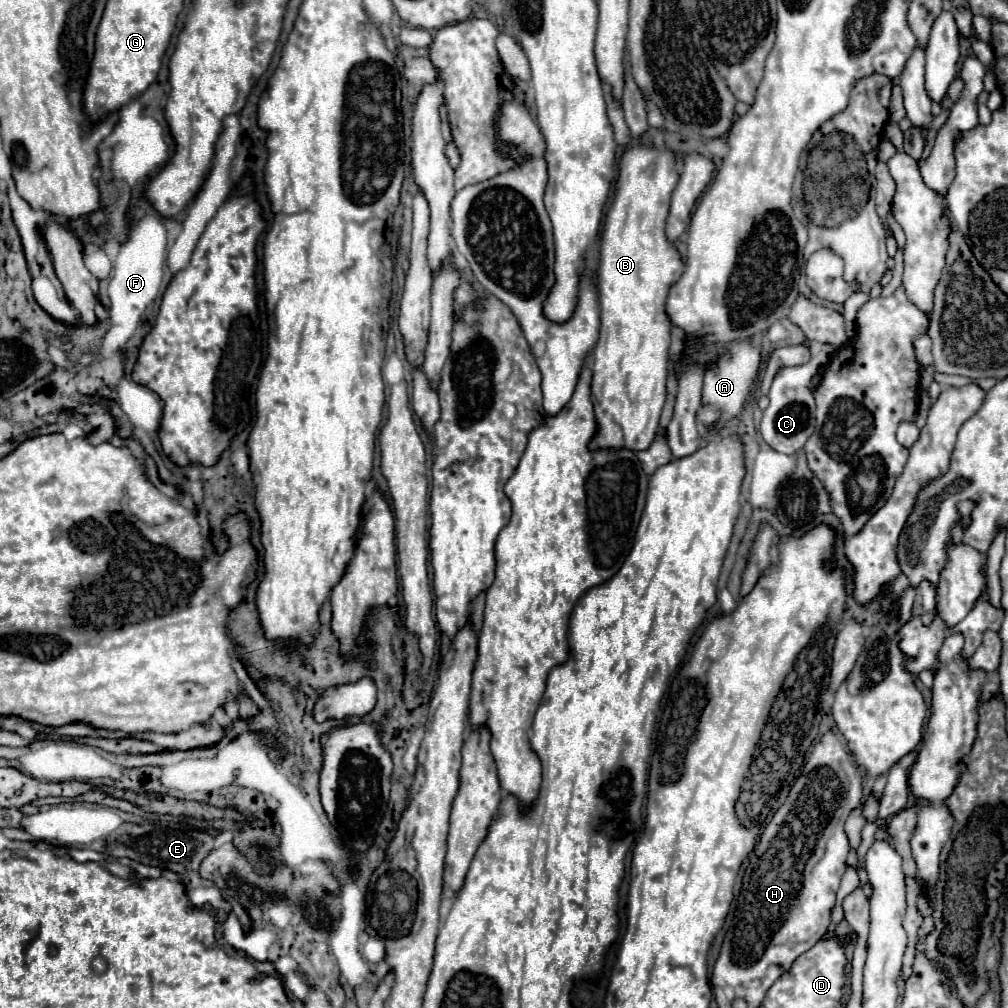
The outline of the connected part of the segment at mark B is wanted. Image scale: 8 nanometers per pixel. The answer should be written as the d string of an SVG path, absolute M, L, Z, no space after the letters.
M636 146L630 148L628 152L624 152L622 160L620 160L620 176L618 176L618 186L616 186L616 196L614 202L606 214L606 224L604 224L604 236L602 236L602 250L600 250L600 266L598 266L598 302L600 302L600 338L598 344L592 352L590 358L590 370L592 370L592 402L594 402L594 412L596 412L596 434L590 440L590 450L624 450L630 444L630 450L634 452L642 452L646 450L658 432L658 420L660 420L660 412L662 406L666 402L666 376L668 376L668 348L670 348L670 320L664 312L664 302L668 296L668 288L682 276L684 270L684 262L680 260L680 254L676 252L676 248L666 240L664 234L664 222L668 216L668 208L670 208L670 194L674 190L678 182L678 174L674 172L674 152L666 150L666 152L658 152L654 148L646 148L646 146Z

